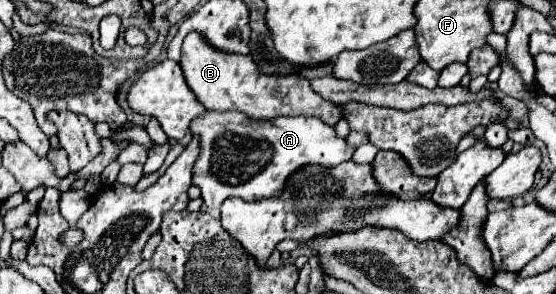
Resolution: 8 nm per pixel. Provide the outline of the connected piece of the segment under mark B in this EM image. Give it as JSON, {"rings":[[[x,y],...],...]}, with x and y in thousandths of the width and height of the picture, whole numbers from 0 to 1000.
{"rings":[[[340,112],[326,160],[326,235],[336,289],[372,371],[423,371],[459,405],[502,391],[613,391],[610,364],[567,316],[541,262],[484,262],[466,248],[448,187],[405,180],[369,139],[362,112]]]}

